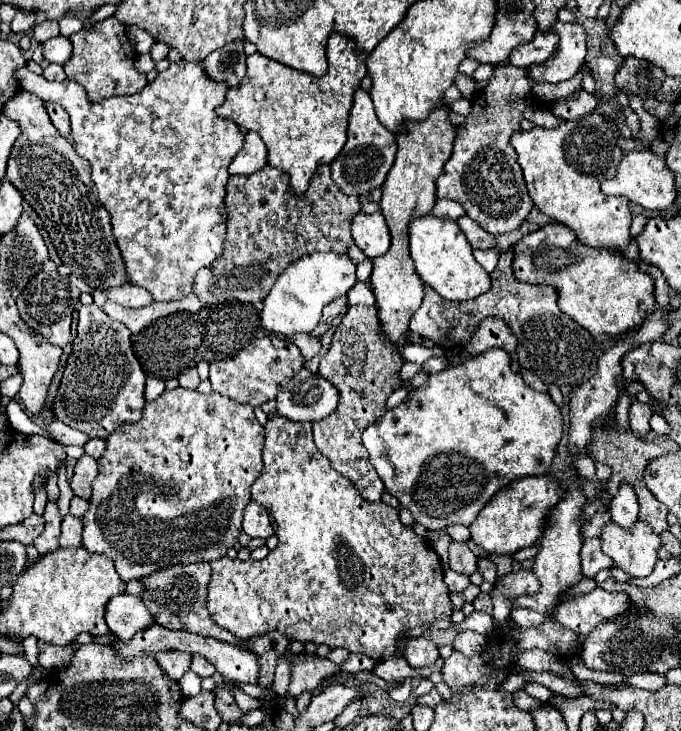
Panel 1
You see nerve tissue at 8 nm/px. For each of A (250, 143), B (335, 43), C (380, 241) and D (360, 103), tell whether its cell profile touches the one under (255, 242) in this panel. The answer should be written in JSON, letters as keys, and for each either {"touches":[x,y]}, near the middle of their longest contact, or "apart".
{"A":{"touches":[251,173]},"B":{"touches":[289,181]},"C":{"touches":[350,227]},"D":{"touches":[338,187]}}

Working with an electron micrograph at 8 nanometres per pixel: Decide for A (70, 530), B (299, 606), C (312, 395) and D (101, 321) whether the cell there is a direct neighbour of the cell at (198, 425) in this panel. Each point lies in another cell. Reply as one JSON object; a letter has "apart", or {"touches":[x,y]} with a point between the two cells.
{"A":{"touches":[81,531]},"B":{"touches":[261,460]},"C":"apart","D":{"touches":[128,423]}}

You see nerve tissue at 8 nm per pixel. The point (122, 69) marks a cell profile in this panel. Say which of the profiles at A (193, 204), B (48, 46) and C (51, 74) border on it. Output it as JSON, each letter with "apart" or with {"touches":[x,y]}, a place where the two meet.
{"A":{"touches":[104,98]},"B":{"touches":[71,51]},"C":{"touches":[64,71]}}

